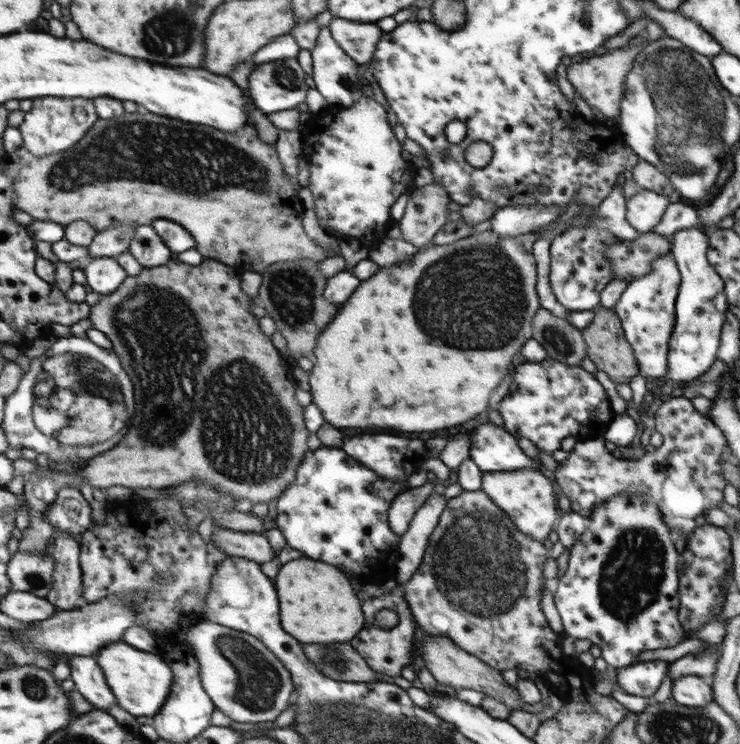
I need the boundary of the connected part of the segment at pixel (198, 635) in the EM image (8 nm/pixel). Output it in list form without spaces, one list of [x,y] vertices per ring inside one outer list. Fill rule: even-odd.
[[[203,621],[191,624],[187,629],[187,644],[195,648],[194,656],[201,668],[201,681],[205,691],[212,698],[216,709],[236,723],[274,722],[285,712],[295,697],[296,684],[289,668],[281,663],[281,659],[265,646],[258,638],[245,634],[240,630],[223,626],[221,623]]]

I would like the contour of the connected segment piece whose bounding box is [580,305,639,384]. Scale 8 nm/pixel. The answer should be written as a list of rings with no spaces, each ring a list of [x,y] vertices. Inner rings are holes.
[[[599,305],[593,312],[592,321],[585,328],[580,329],[586,344],[587,358],[590,358],[597,369],[609,375],[614,383],[623,382],[628,384],[631,376],[639,373],[639,367],[637,366],[636,355],[633,354],[632,346],[624,337],[624,329],[620,325],[620,319],[609,307]]]

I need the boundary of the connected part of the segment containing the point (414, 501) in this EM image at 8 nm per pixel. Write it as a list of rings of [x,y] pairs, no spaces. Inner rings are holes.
[[[430,475],[421,486],[409,488],[399,493],[388,511],[388,526],[400,537],[407,530],[409,521],[414,512],[423,504],[423,501],[433,492],[435,484],[439,481]]]

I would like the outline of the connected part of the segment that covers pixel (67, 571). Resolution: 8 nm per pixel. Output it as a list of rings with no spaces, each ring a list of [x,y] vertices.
[[[57,529],[54,531],[55,544],[51,546],[51,553],[56,560],[54,585],[46,596],[58,610],[72,611],[82,608],[84,588],[80,542],[69,533]]]

